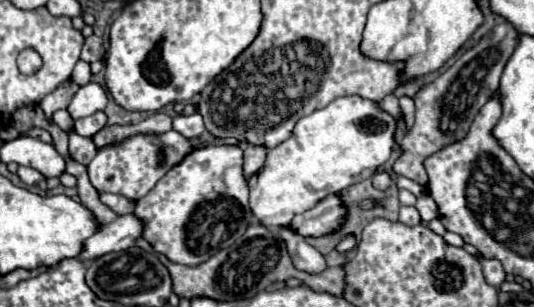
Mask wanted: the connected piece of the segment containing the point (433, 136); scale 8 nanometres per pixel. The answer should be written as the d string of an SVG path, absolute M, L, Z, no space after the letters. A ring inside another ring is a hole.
M508 21L496 25L490 33L486 33L478 47L468 49L446 73L442 73L434 83L422 87L422 91L416 95L416 123L412 131L406 133L402 141L402 155L400 159L392 165L392 171L396 175L410 177L422 185L428 183L426 171L422 169L422 161L446 147L452 141L458 141L466 135L470 123L474 121L476 113L482 109L482 105L498 93L498 83L502 69L506 67L506 61L510 59L510 53L514 53L514 45L518 45L518 29L510 25ZM446 115L446 121L442 117Z

